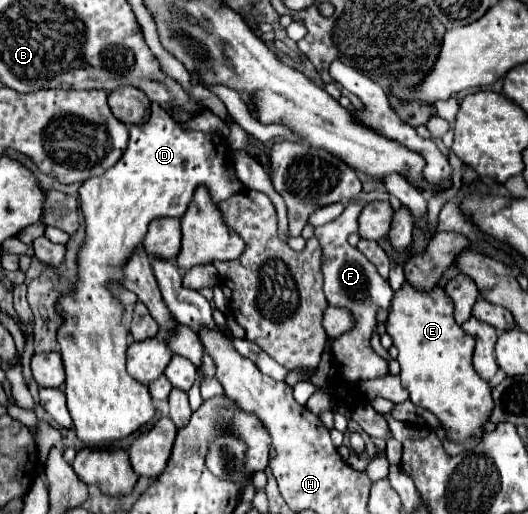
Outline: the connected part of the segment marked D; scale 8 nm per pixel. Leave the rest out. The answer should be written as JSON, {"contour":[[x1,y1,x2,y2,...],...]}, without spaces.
{"contour":[[152,102,152,114,148,122,130,128,130,142,120,162,116,162,112,170,106,170,102,176,88,178,80,186,80,202,86,218,86,238,82,250,78,252,80,282,76,284,76,290,72,294,66,294,58,300,58,308,64,318,64,324,58,330,58,344,66,368,64,394,68,398,68,410,74,420,76,436,86,446,102,446,128,438,156,416,156,408,148,388,132,380,132,376,126,372,128,342,126,342,126,328,120,322,124,306,120,304,118,298,110,294,106,284,118,282,122,278,120,268,132,254,132,250,144,240,148,224,154,218,162,216,182,216,188,210,198,186,208,188,208,194,214,204,220,204,232,194,244,190,242,182,236,176,228,174,228,142,224,136,212,132,182,130,178,122,172,122,172,116,156,102]]}

